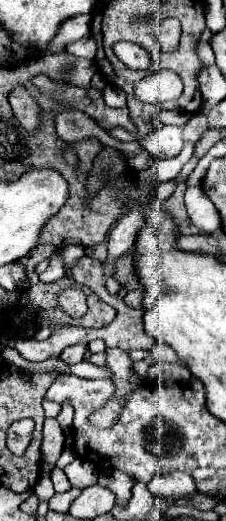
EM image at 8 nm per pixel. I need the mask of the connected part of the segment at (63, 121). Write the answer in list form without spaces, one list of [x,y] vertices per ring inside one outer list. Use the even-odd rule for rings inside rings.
[[[66,109],[61,112],[55,119],[55,129],[59,137],[66,142],[74,143],[89,137],[97,137],[106,147],[113,147],[124,154],[131,155],[142,150],[139,141],[123,143],[114,139],[94,119],[78,110]]]

